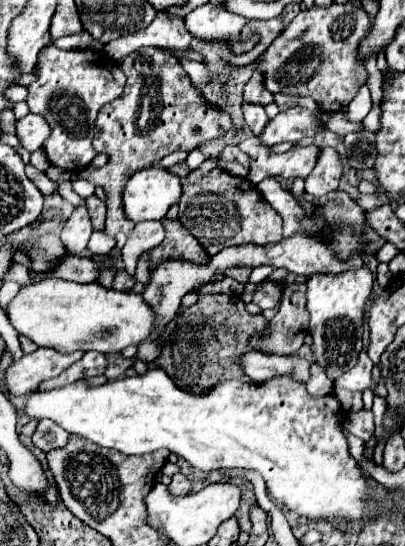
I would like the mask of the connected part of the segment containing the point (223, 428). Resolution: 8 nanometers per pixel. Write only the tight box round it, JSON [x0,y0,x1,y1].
[25,368,375,524]

